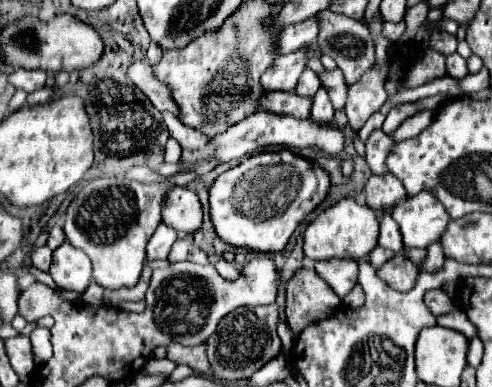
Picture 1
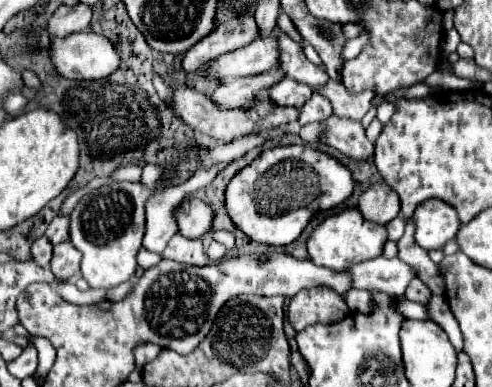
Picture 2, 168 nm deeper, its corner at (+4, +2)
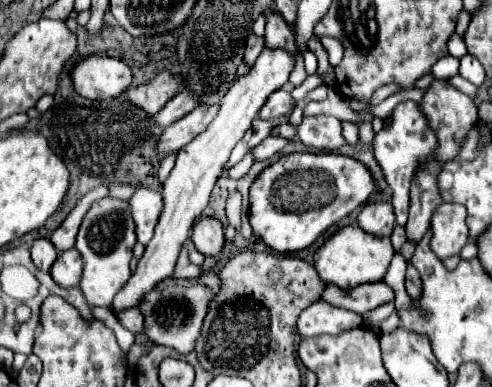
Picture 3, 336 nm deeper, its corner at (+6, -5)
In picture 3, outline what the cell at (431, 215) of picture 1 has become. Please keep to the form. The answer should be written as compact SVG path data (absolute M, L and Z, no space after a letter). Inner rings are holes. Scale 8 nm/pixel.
M440 204L432 216L430 228L434 232L432 252L438 258L444 260L460 254L468 242L466 208L462 204Z

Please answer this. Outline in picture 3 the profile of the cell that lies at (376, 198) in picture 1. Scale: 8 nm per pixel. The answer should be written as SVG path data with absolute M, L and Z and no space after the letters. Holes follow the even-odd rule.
M372 202L366 204L358 216L358 226L364 232L376 234L376 236L390 236L394 228L394 210L388 202Z

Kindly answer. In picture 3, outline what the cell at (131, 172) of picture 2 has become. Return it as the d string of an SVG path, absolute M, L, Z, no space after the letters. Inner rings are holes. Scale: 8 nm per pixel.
M100 186L100 188L94 188L92 192L88 192L84 198L80 198L74 206L74 210L66 216L66 220L54 230L54 234L50 236L52 244L56 246L56 250L70 250L74 248L74 242L76 242L76 232L88 212L88 208L92 206L92 202L104 198L108 194L108 188L106 186Z

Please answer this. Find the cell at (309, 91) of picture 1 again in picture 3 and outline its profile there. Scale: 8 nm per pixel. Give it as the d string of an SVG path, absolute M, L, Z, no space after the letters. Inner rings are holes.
M282 88L282 90L276 90L276 92L266 100L264 108L260 108L262 112L260 112L260 116L258 116L258 118L262 118L262 120L276 118L276 116L280 116L280 114L290 112L292 108L294 108L294 100L292 100L290 92Z

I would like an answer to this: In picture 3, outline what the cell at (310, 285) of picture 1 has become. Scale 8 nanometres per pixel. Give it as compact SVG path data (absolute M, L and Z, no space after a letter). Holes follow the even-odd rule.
M324 300L308 306L298 318L300 336L320 336L320 334L340 334L344 330L358 328L362 316L350 310L330 306Z

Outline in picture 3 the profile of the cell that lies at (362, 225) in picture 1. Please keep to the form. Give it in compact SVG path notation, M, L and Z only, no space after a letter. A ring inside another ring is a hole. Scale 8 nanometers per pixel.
M344 226L332 238L328 238L324 246L316 250L314 268L318 270L320 278L328 284L336 284L338 288L356 288L360 284L382 282L388 272L392 254L394 248L390 244L390 238L368 234L360 226Z

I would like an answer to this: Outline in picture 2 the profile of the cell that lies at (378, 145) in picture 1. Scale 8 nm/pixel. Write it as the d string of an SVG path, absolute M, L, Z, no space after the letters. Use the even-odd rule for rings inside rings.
M334 115L328 117L324 123L326 123L326 135L322 137L322 143L358 161L372 157L374 143L368 141L366 129L362 127L362 123L356 123L350 119L338 119Z

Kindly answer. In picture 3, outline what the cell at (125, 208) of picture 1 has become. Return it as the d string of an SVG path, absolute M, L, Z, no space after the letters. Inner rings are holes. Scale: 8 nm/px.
M106 196L92 204L88 214L84 216L84 222L76 238L76 250L84 258L84 274L80 280L80 288L90 306L108 308L112 304L114 294L128 282L134 242L136 242L134 220L124 200Z

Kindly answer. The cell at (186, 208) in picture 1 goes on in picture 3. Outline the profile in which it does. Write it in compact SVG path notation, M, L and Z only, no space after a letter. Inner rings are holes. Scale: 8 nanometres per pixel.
M200 218L192 230L192 242L204 256L218 256L224 248L224 226L216 218Z

